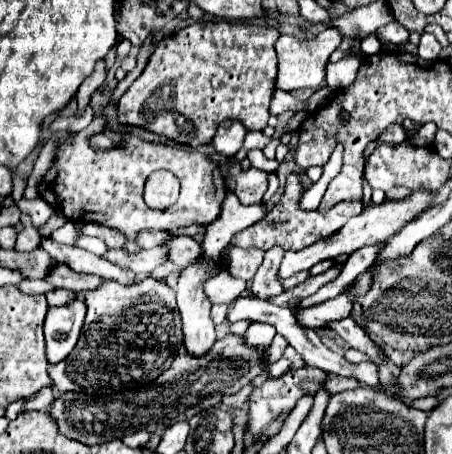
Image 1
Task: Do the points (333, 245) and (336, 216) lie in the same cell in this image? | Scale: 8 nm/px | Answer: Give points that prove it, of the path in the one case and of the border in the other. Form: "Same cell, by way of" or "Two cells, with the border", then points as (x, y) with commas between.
Two cells, with the border (306, 248), (328, 238), (328, 236), (332, 236), (332, 234), (336, 234), (338, 230), (345, 226), (345, 223), (350, 218), (359, 216), (363, 211)

